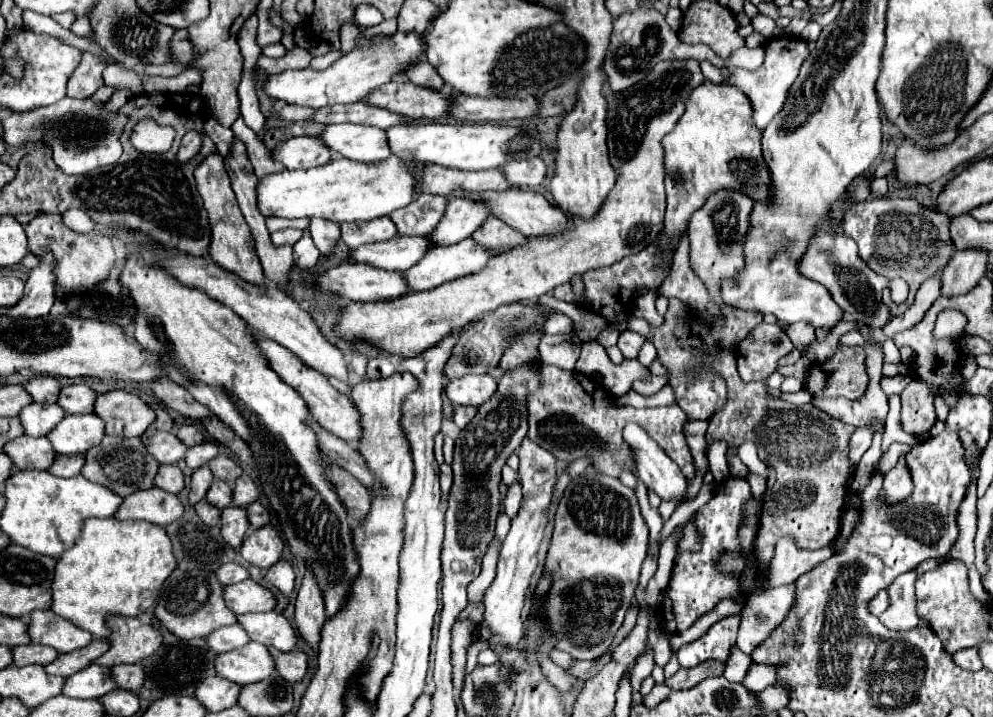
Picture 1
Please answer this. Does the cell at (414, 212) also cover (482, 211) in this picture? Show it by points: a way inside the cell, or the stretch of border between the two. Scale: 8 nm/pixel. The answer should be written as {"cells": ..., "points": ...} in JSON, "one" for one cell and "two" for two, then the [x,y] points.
{"cells":"two","points":[[428,236],[428,234],[435,232],[435,229],[439,226],[439,221],[441,221],[443,215],[445,214],[445,211],[447,210],[449,199]]}

